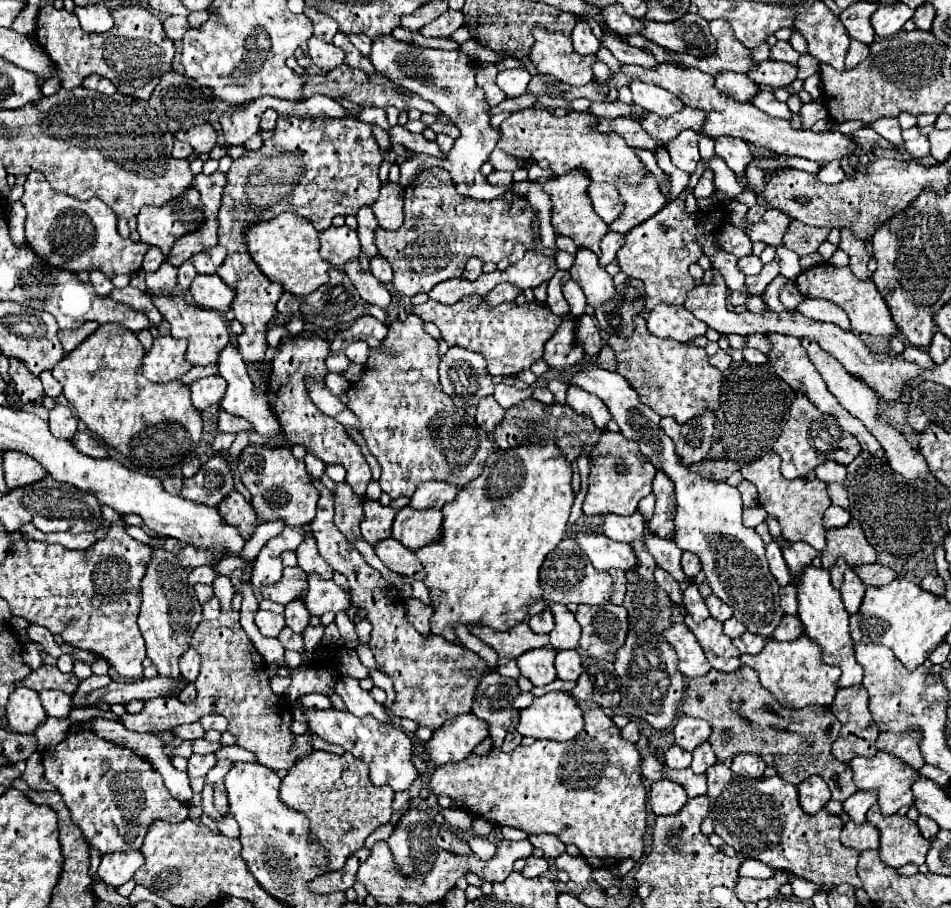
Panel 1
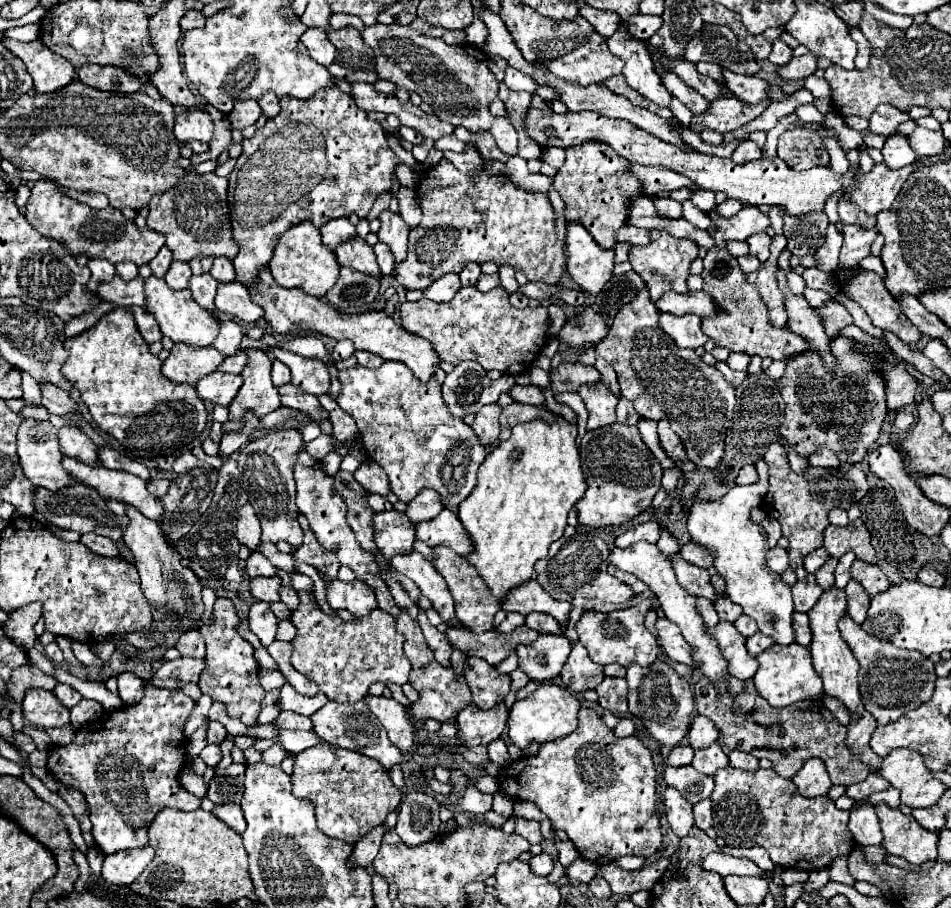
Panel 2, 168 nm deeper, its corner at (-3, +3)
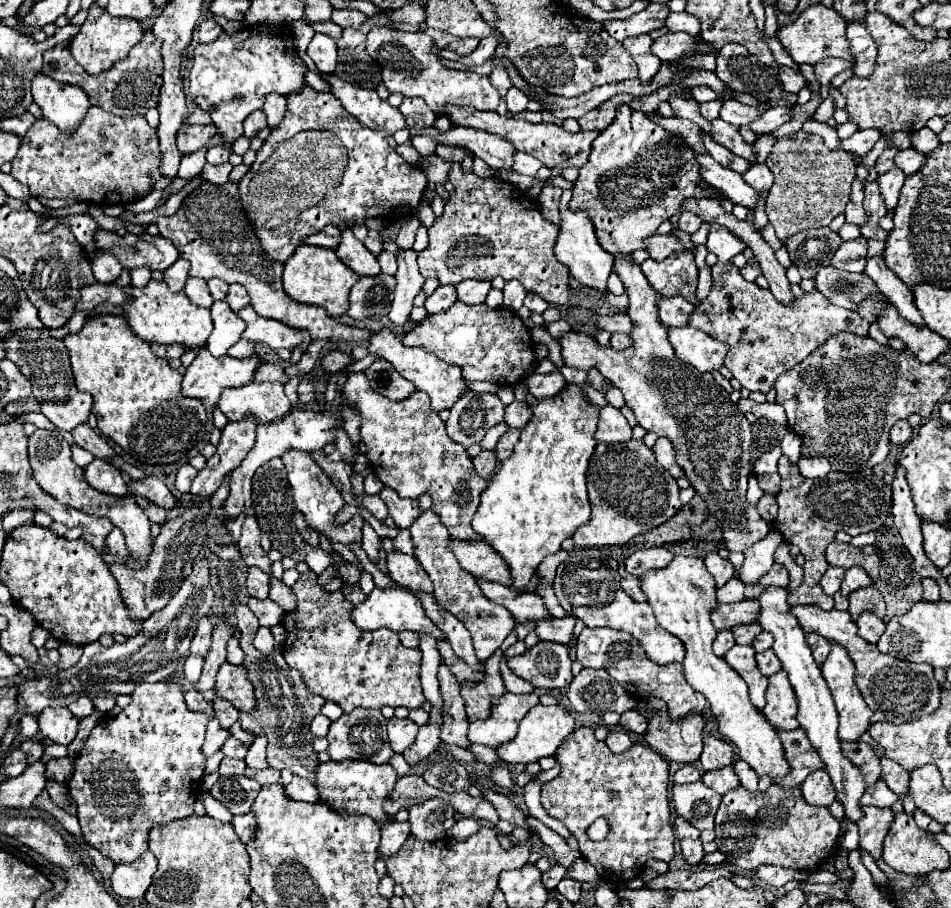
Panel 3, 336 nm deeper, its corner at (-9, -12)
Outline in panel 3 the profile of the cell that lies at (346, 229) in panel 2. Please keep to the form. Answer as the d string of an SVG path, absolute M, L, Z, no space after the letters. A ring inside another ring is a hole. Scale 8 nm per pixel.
M329 225L329 227L325 227L321 233L305 239L305 243L309 243L309 245L319 245L319 247L327 247L327 249L335 249L335 247L341 243L341 231L339 231L339 227Z

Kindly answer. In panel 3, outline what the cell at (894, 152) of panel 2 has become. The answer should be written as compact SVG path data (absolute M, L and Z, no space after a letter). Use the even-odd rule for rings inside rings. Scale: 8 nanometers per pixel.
M897 167L889 169L885 175L879 175L877 181L879 181L879 187L881 187L881 193L885 197L885 205L887 209L895 209L897 205L897 199L899 199L899 191L903 187L903 181L905 181L905 173Z

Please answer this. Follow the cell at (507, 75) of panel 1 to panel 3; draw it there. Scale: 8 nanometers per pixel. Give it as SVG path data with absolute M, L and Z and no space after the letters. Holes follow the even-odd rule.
M511 87L509 93L507 93L507 101L505 103L507 103L507 109L511 113L517 113L517 111L525 111L527 109L529 99L527 99L527 95L523 91L519 91L517 87Z

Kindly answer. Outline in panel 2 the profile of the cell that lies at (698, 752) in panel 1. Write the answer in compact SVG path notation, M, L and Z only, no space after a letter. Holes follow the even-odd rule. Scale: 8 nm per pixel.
M715 742L711 748L695 750L693 766L695 766L701 774L713 776L717 770L729 766L729 758L727 758L727 754L721 750L721 746Z

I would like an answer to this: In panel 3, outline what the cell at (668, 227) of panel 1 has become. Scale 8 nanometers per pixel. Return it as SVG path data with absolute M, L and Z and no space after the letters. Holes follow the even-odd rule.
M691 251L673 253L669 255L669 259L663 261L647 259L641 263L641 271L661 297L681 295L689 303L697 301L697 265Z

